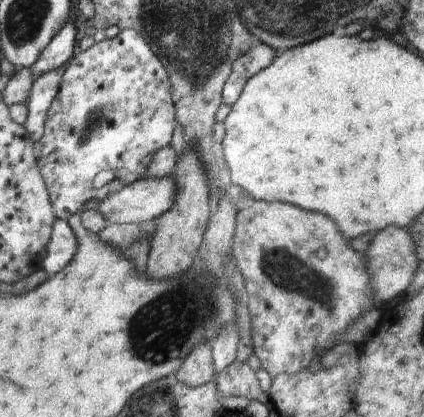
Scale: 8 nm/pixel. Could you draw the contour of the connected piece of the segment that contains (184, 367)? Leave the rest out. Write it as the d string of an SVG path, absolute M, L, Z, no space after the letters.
M205 340L203 344L195 346L172 378L191 388L214 381L217 372L213 368L212 350L211 340Z

